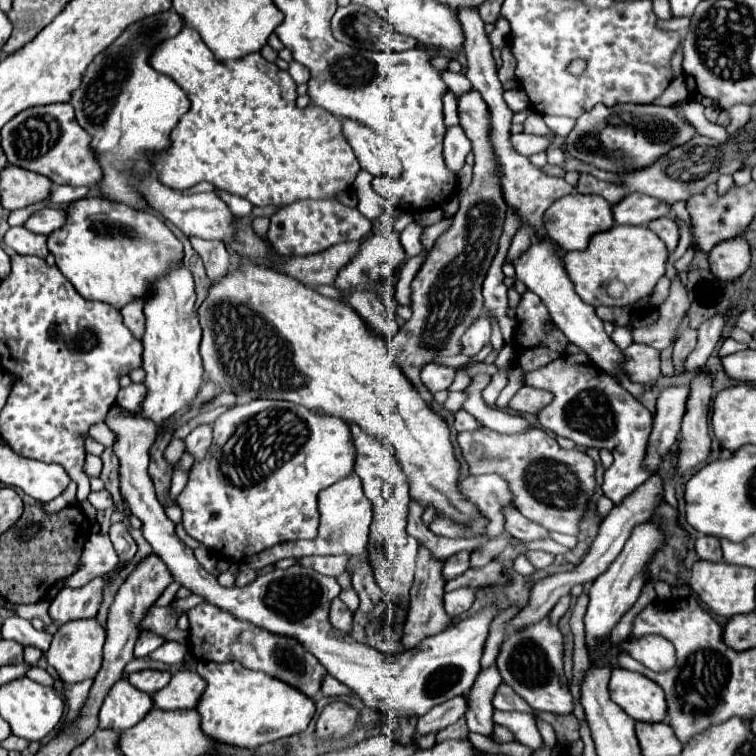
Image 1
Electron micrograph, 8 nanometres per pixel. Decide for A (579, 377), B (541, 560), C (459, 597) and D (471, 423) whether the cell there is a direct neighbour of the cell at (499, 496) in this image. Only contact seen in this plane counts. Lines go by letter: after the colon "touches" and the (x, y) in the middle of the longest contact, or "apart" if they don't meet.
A: apart
B: apart
C: apart
D: apart

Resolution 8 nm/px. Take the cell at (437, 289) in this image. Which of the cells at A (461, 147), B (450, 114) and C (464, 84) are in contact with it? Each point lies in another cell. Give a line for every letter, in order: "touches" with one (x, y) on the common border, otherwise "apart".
A: touches (467, 136)
B: touches (457, 112)
C: touches (465, 94)

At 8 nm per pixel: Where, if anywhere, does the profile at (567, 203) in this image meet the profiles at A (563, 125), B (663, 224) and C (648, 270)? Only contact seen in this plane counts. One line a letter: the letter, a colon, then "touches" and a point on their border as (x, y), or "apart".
A: apart
B: apart
C: touches (589, 240)

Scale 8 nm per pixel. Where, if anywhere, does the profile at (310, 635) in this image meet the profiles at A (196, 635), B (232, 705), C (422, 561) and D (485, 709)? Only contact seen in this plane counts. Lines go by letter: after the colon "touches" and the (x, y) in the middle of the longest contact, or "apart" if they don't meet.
A: touches (268, 631)
B: apart
C: touches (428, 637)
D: touches (474, 681)

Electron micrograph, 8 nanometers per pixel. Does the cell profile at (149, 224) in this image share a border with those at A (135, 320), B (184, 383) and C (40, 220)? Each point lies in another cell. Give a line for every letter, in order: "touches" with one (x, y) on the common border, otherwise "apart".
A: touches (131, 302)
B: touches (161, 278)
C: touches (63, 224)

